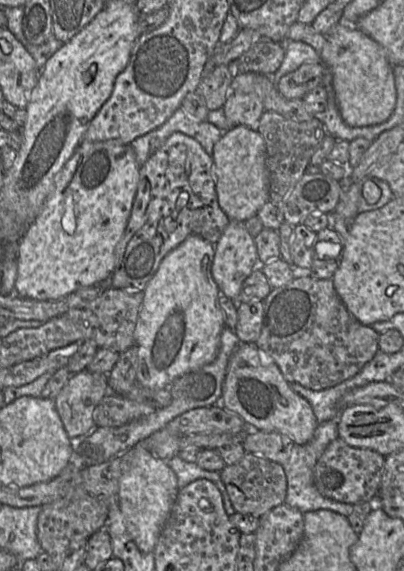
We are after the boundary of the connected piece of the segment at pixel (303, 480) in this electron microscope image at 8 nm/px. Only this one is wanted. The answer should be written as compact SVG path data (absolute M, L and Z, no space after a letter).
M332 419L318 423L313 438L303 445L295 444L288 462L283 465L287 478L287 494L285 504L298 509L302 513L315 510L332 510L348 517L353 511L353 504L338 502L323 496L317 489L314 481L316 463L326 447L338 437L338 421Z

